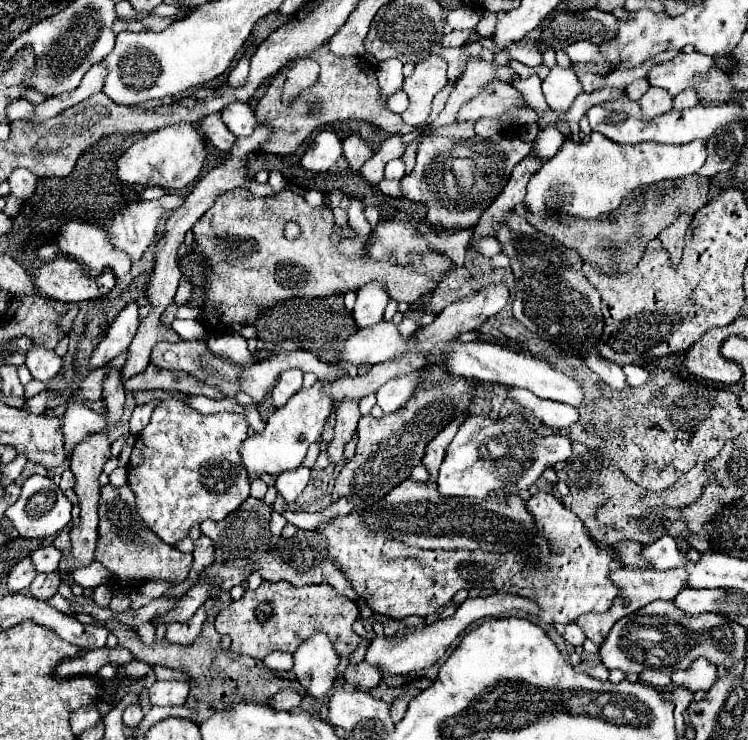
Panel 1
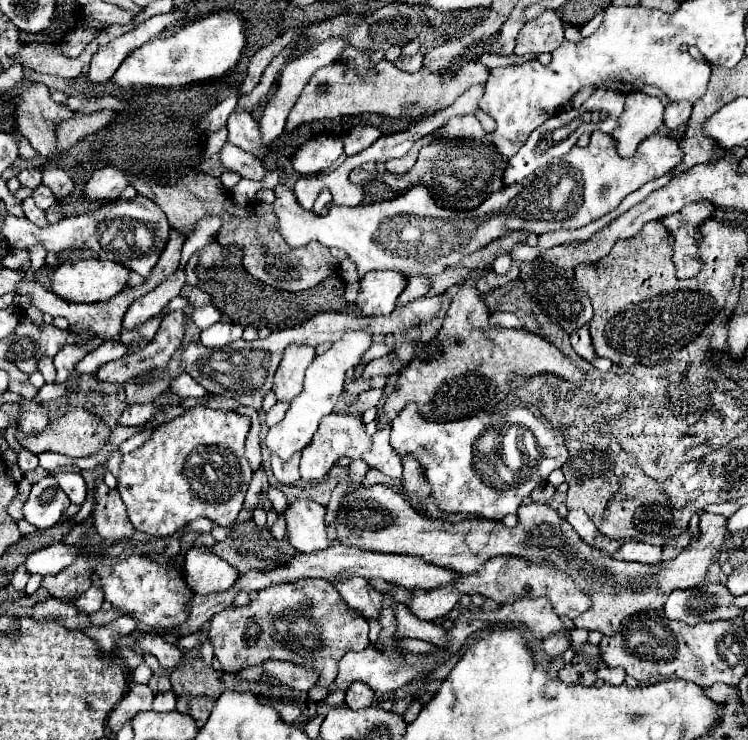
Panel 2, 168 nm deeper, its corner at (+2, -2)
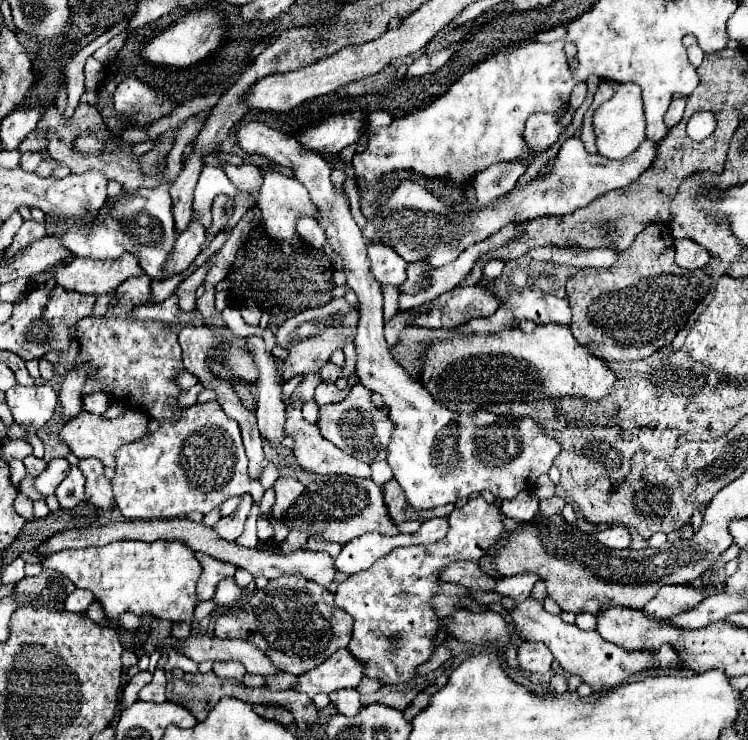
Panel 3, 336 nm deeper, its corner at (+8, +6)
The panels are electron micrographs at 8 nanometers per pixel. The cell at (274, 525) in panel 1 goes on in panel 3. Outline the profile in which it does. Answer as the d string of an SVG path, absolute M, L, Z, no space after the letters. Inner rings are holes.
M217 401L195 403L185 409L177 421L161 421L159 431L149 433L145 439L123 445L117 451L115 477L111 479L117 507L127 519L173 519L185 517L191 511L209 513L219 507L223 501L243 493L251 494L253 500L261 502L265 490L258 480L253 480L247 473L247 457L235 419L227 417Z

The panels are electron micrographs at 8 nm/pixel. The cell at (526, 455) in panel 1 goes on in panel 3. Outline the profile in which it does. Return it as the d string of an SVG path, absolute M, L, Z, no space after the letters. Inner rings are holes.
M257 121L243 123L237 131L237 139L243 151L263 155L273 163L293 169L295 179L307 187L309 197L319 211L317 223L325 231L327 243L343 259L347 285L355 291L361 305L361 319L355 339L355 373L369 391L383 395L385 407L397 425L389 443L387 463L391 465L409 505L415 509L431 509L455 503L457 499L465 499L481 491L491 491L497 499L513 499L521 491L531 489L537 477L549 471L553 459L561 451L555 439L547 437L533 419L499 417L487 411L469 415L449 411L445 405L437 403L419 381L411 379L409 373L391 357L383 337L381 287L369 271L365 237L351 215L349 199L343 193L333 191L329 163L321 155L313 155L313 151L301 151L301 143L297 143L295 137L289 137ZM445 437L453 437L453 453L439 451L439 441Z

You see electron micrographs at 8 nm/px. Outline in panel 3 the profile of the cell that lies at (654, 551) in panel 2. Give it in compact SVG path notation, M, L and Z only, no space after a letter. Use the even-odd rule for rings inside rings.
M617 525L617 527L609 527L609 529L603 529L603 531L597 531L597 533L591 533L591 537L611 549L625 549L629 547L631 543L631 535L625 527Z

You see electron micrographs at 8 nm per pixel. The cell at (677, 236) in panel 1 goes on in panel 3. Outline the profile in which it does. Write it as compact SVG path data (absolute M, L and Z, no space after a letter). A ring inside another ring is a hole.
M681 239L675 243L675 263L685 269L703 269L709 263L711 255L705 247L695 241Z

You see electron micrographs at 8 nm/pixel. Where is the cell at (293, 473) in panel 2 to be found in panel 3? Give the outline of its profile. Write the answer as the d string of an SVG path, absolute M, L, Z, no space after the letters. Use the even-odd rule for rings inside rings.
M249 335L247 339L247 351L253 355L253 363L259 369L259 379L255 383L257 387L257 423L259 431L267 441L279 443L285 427L285 405L281 401L281 383L277 379L275 369L275 357L265 349L265 341L261 335Z

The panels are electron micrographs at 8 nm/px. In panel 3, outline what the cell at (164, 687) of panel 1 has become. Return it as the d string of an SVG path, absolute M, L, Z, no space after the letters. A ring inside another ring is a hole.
M157 667L153 673L153 681L149 685L145 685L137 697L141 701L153 701L153 703L161 703L165 701L165 671L163 667Z

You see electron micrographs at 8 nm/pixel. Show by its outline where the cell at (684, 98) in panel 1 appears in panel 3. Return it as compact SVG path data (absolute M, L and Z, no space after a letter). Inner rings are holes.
M685 97L673 99L673 103L669 105L669 109L667 109L667 113L665 113L665 125L667 125L667 127L677 125L677 123L681 121L681 117L683 117L683 109L685 109Z

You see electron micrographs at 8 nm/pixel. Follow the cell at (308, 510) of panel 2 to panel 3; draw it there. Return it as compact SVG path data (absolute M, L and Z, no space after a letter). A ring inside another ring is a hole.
M279 477L273 485L275 491L275 505L273 505L273 515L277 519L281 519L285 515L285 511L295 503L295 497L299 497L303 493L303 483L299 483L293 477Z

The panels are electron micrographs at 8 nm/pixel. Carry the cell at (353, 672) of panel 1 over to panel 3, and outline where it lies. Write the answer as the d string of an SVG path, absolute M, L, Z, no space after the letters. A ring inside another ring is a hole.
M341 689L341 691L333 691L329 695L331 703L335 705L335 709L347 717L353 717L357 715L357 711L361 709L361 703L359 703L359 693L355 689Z

